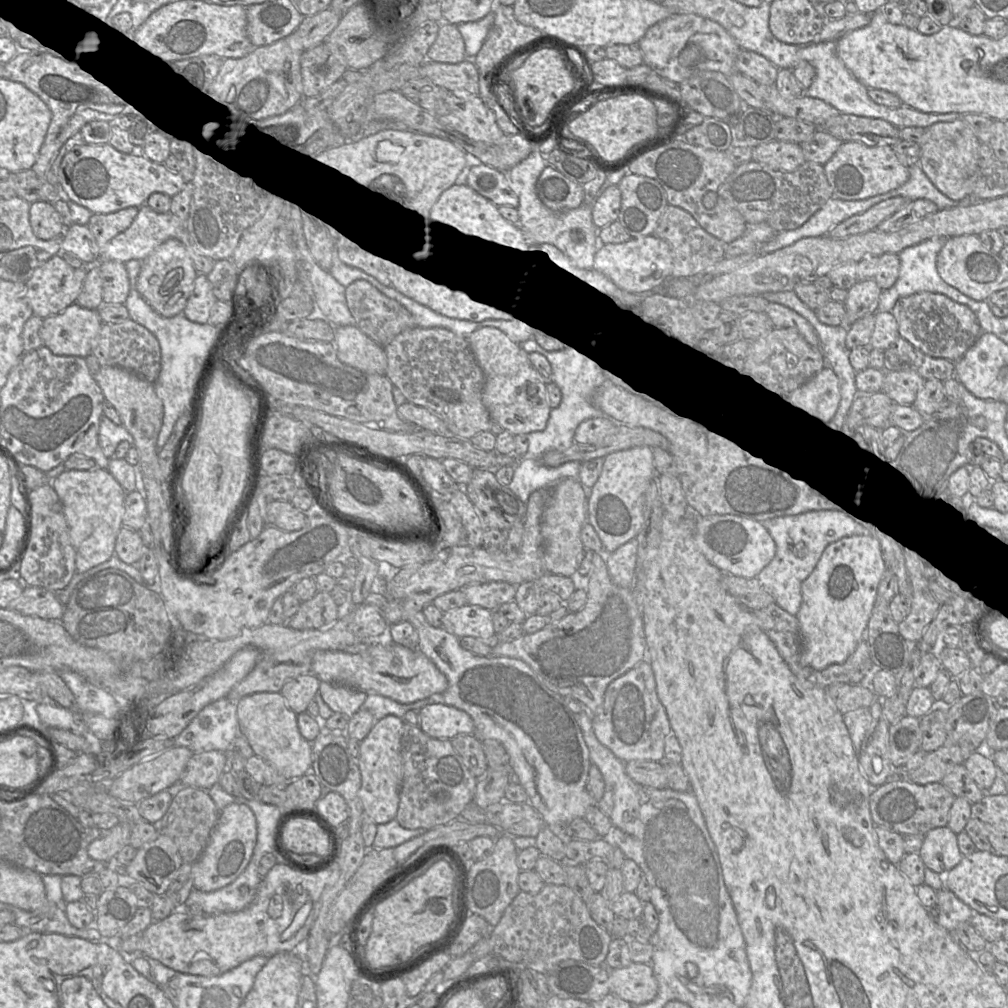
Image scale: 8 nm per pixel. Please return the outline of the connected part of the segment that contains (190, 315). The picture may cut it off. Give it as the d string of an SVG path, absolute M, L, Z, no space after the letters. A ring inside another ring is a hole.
M198 274L182 314L192 322L208 323L210 310L216 301L217 298L213 294L207 276L205 274Z

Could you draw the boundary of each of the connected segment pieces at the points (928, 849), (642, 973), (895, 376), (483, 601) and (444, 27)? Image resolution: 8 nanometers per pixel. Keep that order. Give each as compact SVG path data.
M950 826L929 831L923 840L919 855L924 865L944 876L963 858L958 844L958 834Z
M632 962L626 967L610 970L610 990L632 1005L651 1002L658 993L652 965Z
M885 372L881 391L896 404L910 406L924 383L925 380L915 372Z
M507 582L468 585L461 589L470 605L496 611L504 603L515 600L517 586Z
M441 22L438 35L427 52L427 60L448 64L466 60L464 39L456 25Z

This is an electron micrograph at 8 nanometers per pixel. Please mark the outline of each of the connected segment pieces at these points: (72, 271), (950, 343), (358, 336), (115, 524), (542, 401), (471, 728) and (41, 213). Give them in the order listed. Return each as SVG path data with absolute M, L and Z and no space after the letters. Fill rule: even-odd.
M55 255L35 269L25 282L33 315L44 319L75 303L87 274L87 266L73 268Z
M921 292L897 300L892 311L899 335L926 355L959 361L981 335L976 314L940 293Z
M357 326L335 327L333 343L341 362L368 374L386 375L387 356L384 347Z
M107 469L65 470L51 481L64 511L75 549L76 573L83 573L109 560L122 527L126 492Z
M492 327L474 331L467 341L485 376L482 402L491 419L513 435L545 429L551 411L546 384L531 365L529 354L504 332Z
M447 704L427 705L419 715L422 731L436 739L453 739L475 731L474 721L467 712Z
M46 201L30 204L30 224L34 235L42 240L62 236L66 229L53 204Z

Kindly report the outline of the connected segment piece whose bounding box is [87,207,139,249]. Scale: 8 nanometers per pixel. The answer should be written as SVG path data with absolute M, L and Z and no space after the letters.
M128 207L113 213L93 214L87 227L102 249L112 238L124 232L137 216L139 208Z

